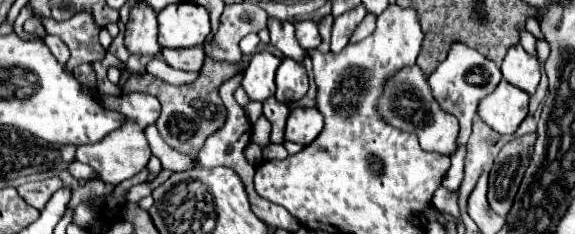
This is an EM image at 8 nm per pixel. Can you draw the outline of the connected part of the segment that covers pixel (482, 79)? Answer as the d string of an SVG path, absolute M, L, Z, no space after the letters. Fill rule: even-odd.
M454 43L448 51L448 57L438 65L438 69L428 77L428 85L432 89L434 99L438 101L438 105L454 115L460 121L460 139L458 145L466 143L472 131L472 119L478 111L478 103L480 99L484 99L486 95L490 95L490 91L494 91L498 87L498 83L502 81L502 73L500 73L500 65L494 63L492 59L484 57L482 53L478 53L476 49L464 45L464 43Z

